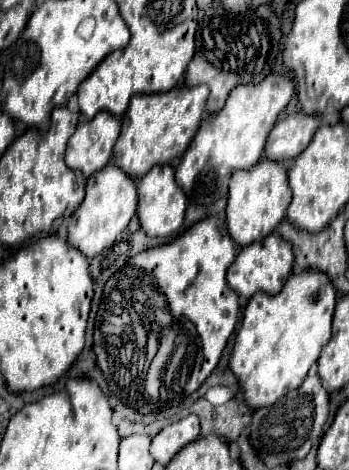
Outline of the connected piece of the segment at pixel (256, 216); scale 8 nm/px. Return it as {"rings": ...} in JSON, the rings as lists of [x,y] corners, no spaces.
{"rings":[[[263,159],[249,171],[239,171],[231,175],[229,181],[229,199],[227,199],[227,229],[231,239],[245,247],[263,237],[271,235],[273,229],[283,221],[287,205],[291,201],[291,189],[287,185],[287,167],[285,163]]]}

